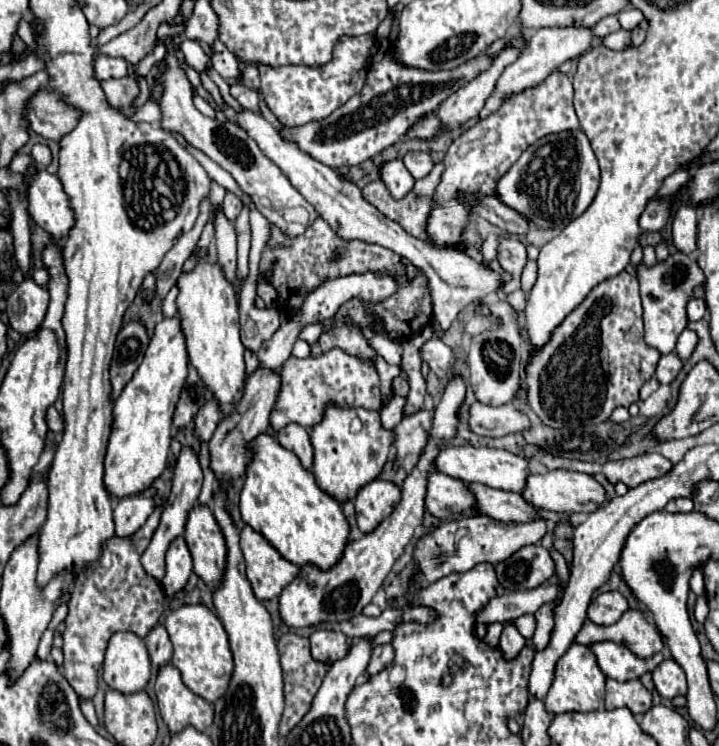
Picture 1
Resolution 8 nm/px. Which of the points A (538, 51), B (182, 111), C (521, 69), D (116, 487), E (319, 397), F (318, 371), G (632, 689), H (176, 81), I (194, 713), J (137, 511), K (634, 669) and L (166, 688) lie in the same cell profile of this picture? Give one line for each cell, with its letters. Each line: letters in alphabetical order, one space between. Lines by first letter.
A C
B H
D
E F
G
I L
J
K

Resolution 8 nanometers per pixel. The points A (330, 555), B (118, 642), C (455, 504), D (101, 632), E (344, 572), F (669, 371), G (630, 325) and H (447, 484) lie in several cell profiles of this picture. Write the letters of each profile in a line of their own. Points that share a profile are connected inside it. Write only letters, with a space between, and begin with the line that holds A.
A
B
C H
D
E
F
G

